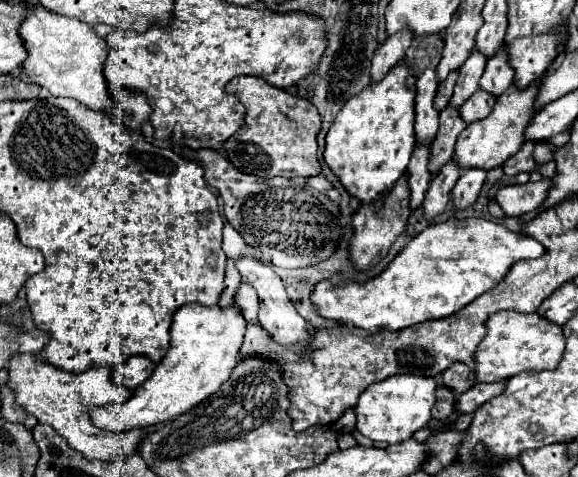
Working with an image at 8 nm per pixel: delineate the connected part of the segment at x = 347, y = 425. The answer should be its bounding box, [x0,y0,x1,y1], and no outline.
[332,408,356,433]

